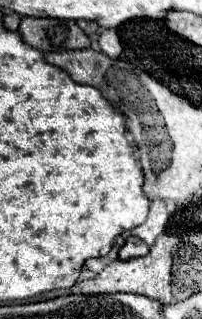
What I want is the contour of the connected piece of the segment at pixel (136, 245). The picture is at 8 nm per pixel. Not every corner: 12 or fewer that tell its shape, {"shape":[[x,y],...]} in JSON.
{"shape":[[128,237],[120,259],[128,261],[148,253],[148,245],[138,237]]}

